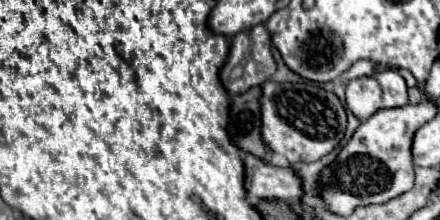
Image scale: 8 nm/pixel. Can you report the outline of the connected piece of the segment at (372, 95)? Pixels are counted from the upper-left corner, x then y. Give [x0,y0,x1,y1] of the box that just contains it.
[346,69,408,121]

